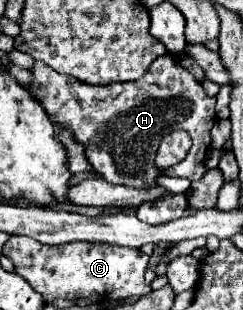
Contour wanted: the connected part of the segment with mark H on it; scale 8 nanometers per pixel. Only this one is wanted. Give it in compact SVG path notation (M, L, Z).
M162 55L158 57L146 75L134 83L112 83L110 87L86 87L86 83L78 83L78 79L70 79L70 75L60 75L52 67L46 67L46 63L34 63L32 69L34 75L34 85L28 87L28 91L34 95L36 101L42 103L46 113L54 117L58 125L66 125L74 131L74 137L86 145L86 157L92 163L94 171L104 177L110 183L116 185L128 185L128 187L154 187L154 179L158 175L170 175L172 169L168 171L158 171L154 167L154 157L158 151L160 139L174 131L174 129L186 129L194 141L190 155L174 165L174 175L176 177L186 177L188 181L198 181L206 173L204 157L206 149L210 147L210 129L216 123L216 97L210 97L202 85L190 75L180 61L172 59L172 55Z

